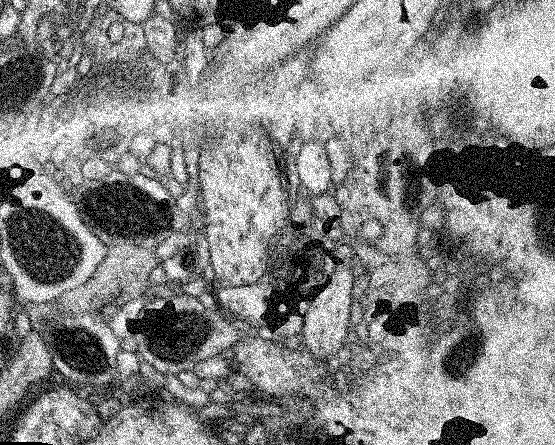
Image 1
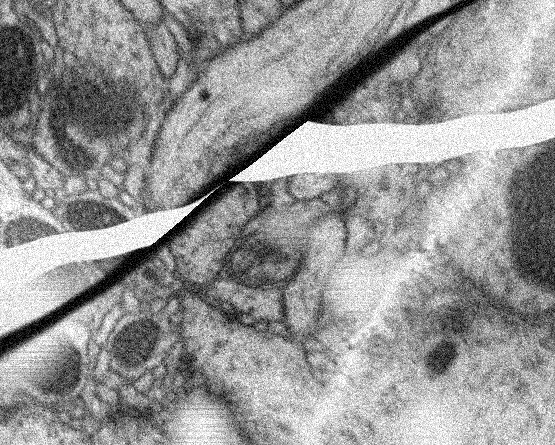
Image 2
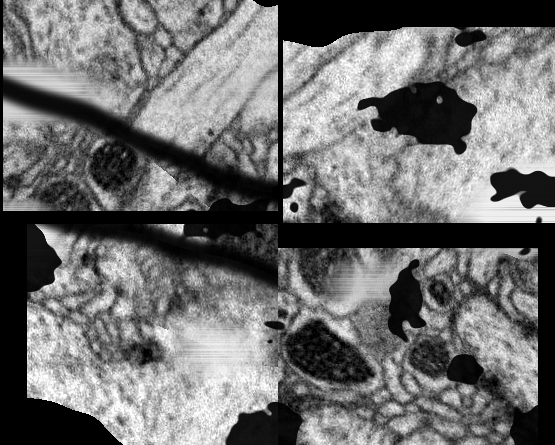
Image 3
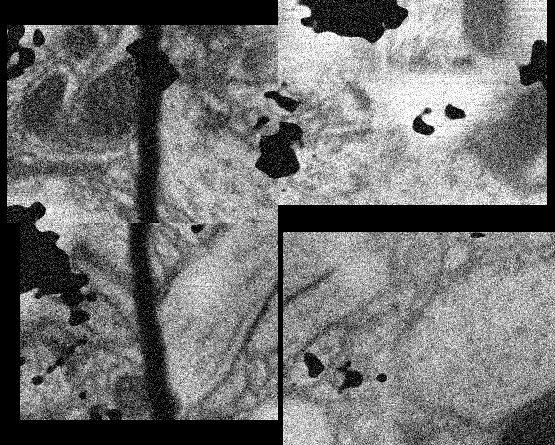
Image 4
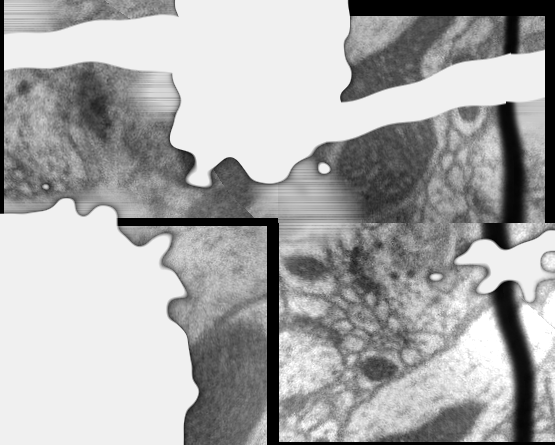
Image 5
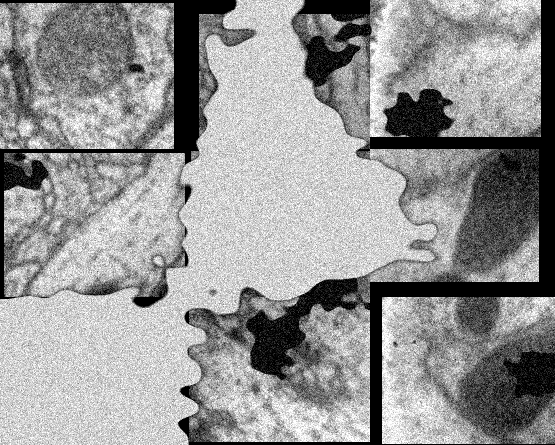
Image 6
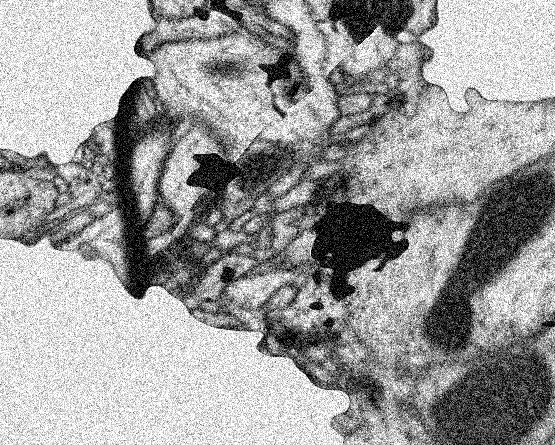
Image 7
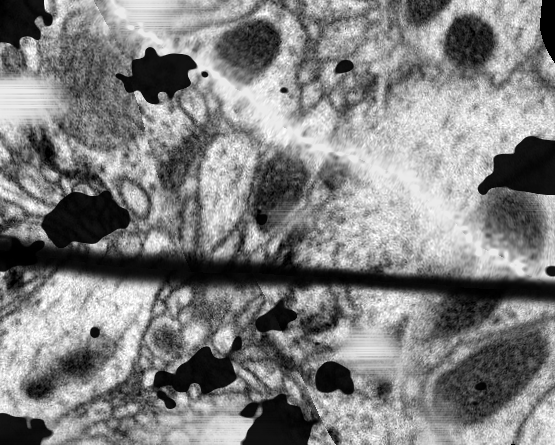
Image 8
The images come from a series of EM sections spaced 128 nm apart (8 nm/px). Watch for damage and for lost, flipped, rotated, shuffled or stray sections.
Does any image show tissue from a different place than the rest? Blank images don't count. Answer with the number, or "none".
none

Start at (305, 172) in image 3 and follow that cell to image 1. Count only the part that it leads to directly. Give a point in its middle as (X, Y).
(315, 171)

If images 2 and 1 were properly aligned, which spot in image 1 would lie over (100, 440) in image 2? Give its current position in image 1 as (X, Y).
(125, 422)

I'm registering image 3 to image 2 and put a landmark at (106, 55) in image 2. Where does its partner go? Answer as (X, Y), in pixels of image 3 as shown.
(88, 61)

